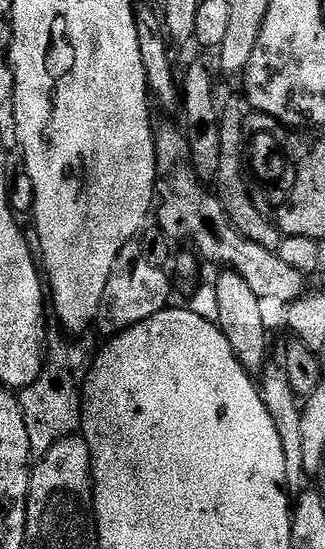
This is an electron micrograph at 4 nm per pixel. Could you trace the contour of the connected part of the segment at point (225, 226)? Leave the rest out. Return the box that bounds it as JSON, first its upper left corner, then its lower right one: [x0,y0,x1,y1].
[153,124,307,304]

